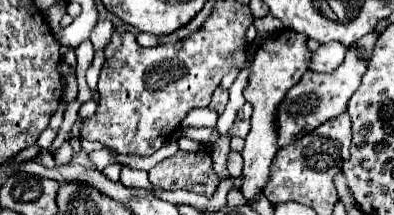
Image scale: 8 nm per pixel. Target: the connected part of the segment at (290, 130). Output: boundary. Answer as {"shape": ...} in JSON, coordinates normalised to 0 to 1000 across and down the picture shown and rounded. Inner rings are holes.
{"shape":[[[896,205],[881,223],[881,260],[871,298],[835,335],[835,344],[810,344],[810,335],[779,335],[759,391],[749,391],[734,428],[728,456],[718,465],[718,493],[708,493],[708,679],[739,670],[749,642],[764,642],[779,623],[779,605],[799,605],[799,586],[815,586],[820,567],[871,530],[881,512],[881,474],[896,447],[896,428],[911,409],[916,363],[931,326],[931,279],[911,260],[911,223]]]}

